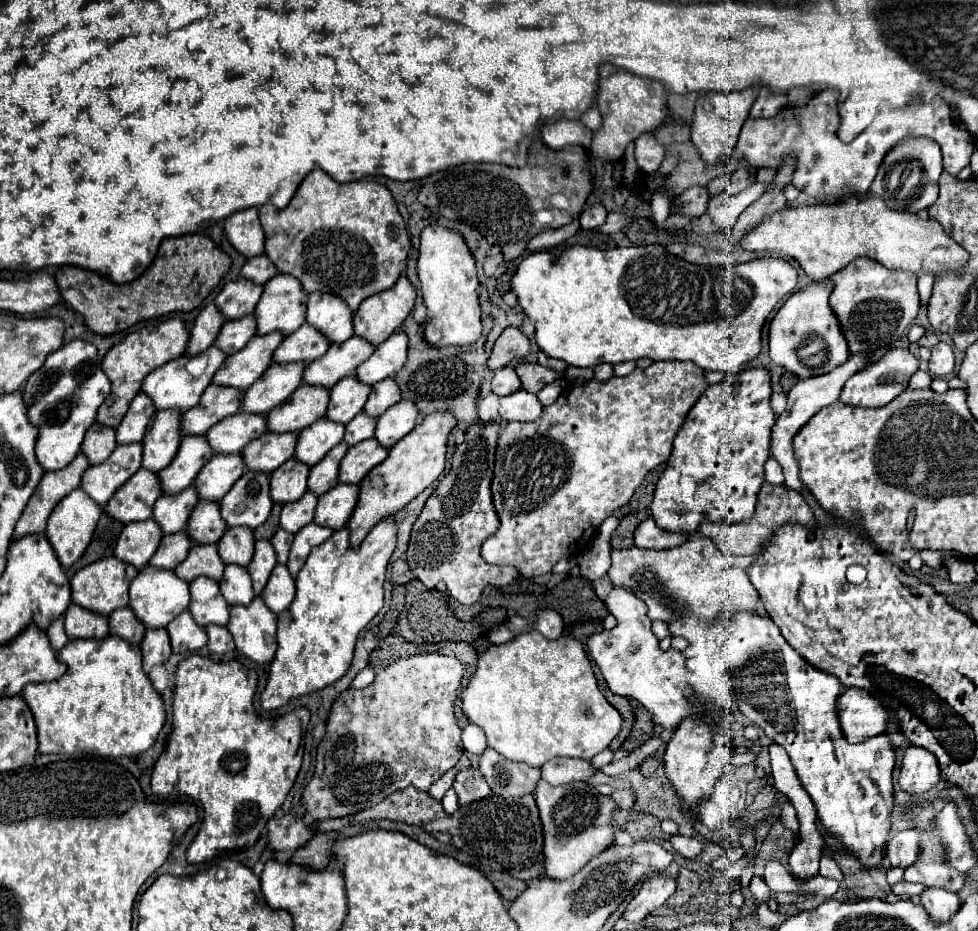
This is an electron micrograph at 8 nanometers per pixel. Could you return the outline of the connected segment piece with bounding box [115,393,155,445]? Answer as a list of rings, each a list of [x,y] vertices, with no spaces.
[[[139,393],[133,399],[133,403],[129,405],[127,415],[123,417],[123,421],[119,423],[119,427],[115,431],[117,443],[119,445],[139,443],[143,439],[143,435],[145,435],[147,423],[153,417],[153,413],[155,413],[155,407],[151,405],[151,399],[147,399],[143,393]]]

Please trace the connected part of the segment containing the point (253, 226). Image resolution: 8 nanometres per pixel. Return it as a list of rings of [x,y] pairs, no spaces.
[[[245,209],[225,219],[225,235],[229,243],[247,259],[263,255],[263,229],[259,225],[257,209]]]

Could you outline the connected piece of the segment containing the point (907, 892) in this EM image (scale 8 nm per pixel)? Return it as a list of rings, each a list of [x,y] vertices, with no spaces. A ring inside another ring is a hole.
[[[899,881],[897,885],[893,885],[893,893],[905,897],[905,899],[911,899],[911,897],[919,897],[923,893],[923,885],[917,885],[917,883],[907,883],[907,881]]]

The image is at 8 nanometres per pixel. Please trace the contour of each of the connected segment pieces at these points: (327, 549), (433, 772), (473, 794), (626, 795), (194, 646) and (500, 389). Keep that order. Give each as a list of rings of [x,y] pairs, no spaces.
[[[385,519],[369,531],[369,535],[363,539],[359,549],[349,549],[349,533],[343,527],[335,531],[331,539],[327,539],[323,545],[315,547],[309,553],[303,569],[295,579],[295,587],[297,587],[295,599],[277,617],[277,653],[269,667],[267,687],[261,693],[261,707],[265,711],[275,711],[285,703],[289,703],[291,699],[321,691],[323,687],[335,683],[347,673],[353,661],[353,649],[359,631],[383,607],[383,581],[385,581],[385,569],[389,557],[395,549],[395,533],[397,533],[395,523],[391,519]]]
[[[425,653],[399,659],[397,663],[377,671],[375,683],[367,689],[345,689],[329,709],[327,733],[317,747],[315,773],[303,791],[303,803],[313,821],[331,817],[349,817],[387,795],[413,785],[427,791],[439,777],[457,765],[463,755],[461,729],[453,715],[453,705],[463,681],[463,665],[453,655]]]
[[[469,767],[469,769],[457,771],[455,781],[453,781],[453,789],[459,795],[459,803],[461,805],[477,801],[477,799],[483,799],[483,797],[487,797],[491,793],[483,773],[479,773],[477,767]]]
[[[629,789],[615,790],[610,797],[616,801],[619,809],[627,810],[632,807],[634,801],[634,795]]]
[[[183,611],[171,625],[167,625],[173,653],[193,653],[207,645],[207,633],[199,627],[189,611]]]
[[[503,367],[503,369],[495,371],[495,377],[491,381],[491,389],[495,395],[511,395],[519,387],[521,387],[521,381],[511,367]]]

